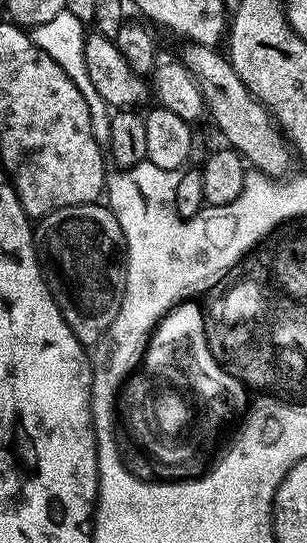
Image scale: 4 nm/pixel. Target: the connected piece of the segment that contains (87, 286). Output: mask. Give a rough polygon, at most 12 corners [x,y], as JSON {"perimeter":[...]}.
{"perimeter":[[103,203],[39,217],[36,254],[66,326],[95,346],[128,253]]}

